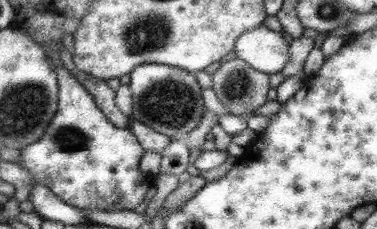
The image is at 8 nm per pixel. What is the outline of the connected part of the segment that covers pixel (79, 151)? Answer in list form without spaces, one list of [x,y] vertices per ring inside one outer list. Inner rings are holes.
[[[65,67],[58,70],[61,84],[61,107],[58,116],[52,122],[44,139],[21,151],[18,163],[29,168],[36,175],[39,184],[48,186],[67,203],[82,210],[93,208],[106,211],[116,203],[132,211],[144,200],[152,186],[150,182],[144,180],[144,172],[139,169],[144,147],[129,129],[116,127],[110,121],[103,107],[95,99],[95,95],[77,76],[71,74]]]

